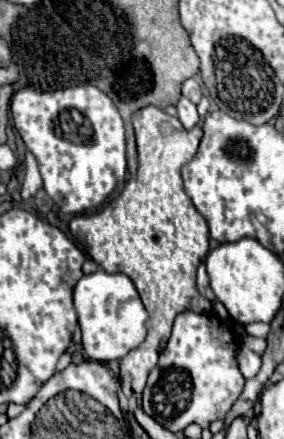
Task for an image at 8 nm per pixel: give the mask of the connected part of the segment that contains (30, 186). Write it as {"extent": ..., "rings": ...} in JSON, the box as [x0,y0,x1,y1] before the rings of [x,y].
{"extent":[22,152,42,200],"rings":[[[26,152],[24,168],[26,168],[26,176],[24,176],[24,184],[22,184],[22,198],[26,200],[42,188],[42,178],[40,178],[40,172],[38,172],[36,158],[30,152]]]}

